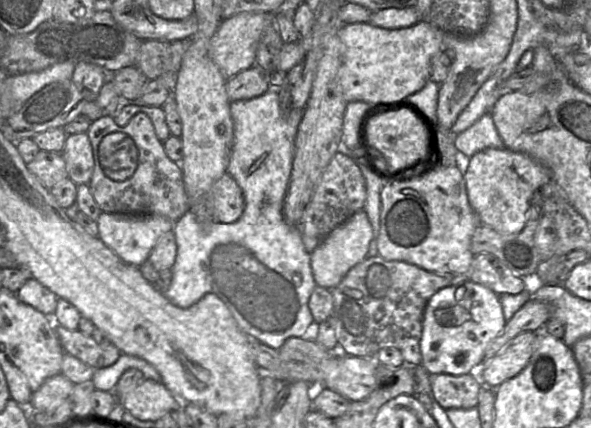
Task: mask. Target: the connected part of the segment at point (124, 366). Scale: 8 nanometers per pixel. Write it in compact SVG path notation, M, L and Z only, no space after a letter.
M121 354L113 365L95 369L92 377L95 389L113 392L121 375L130 368L140 370L145 379L161 382L160 374L150 363L136 356Z

